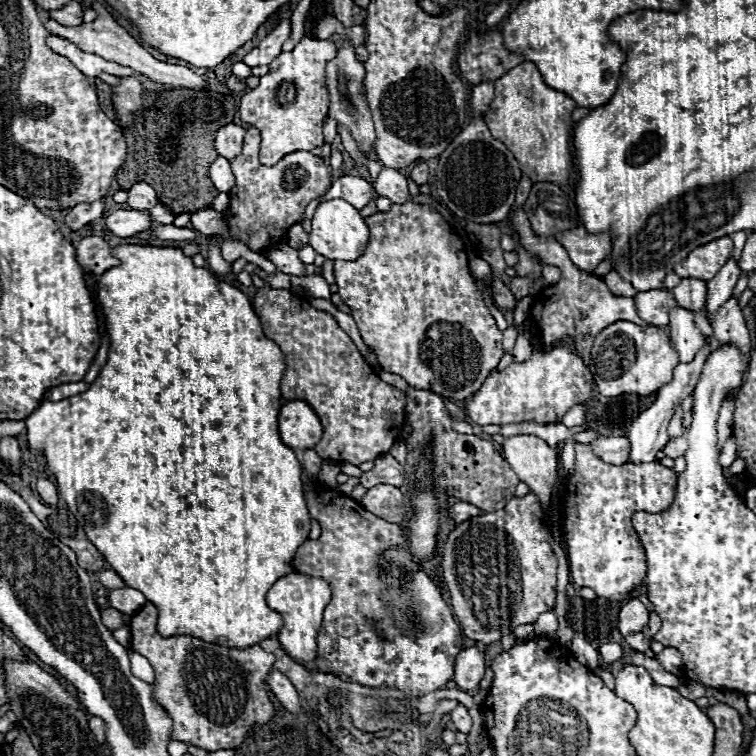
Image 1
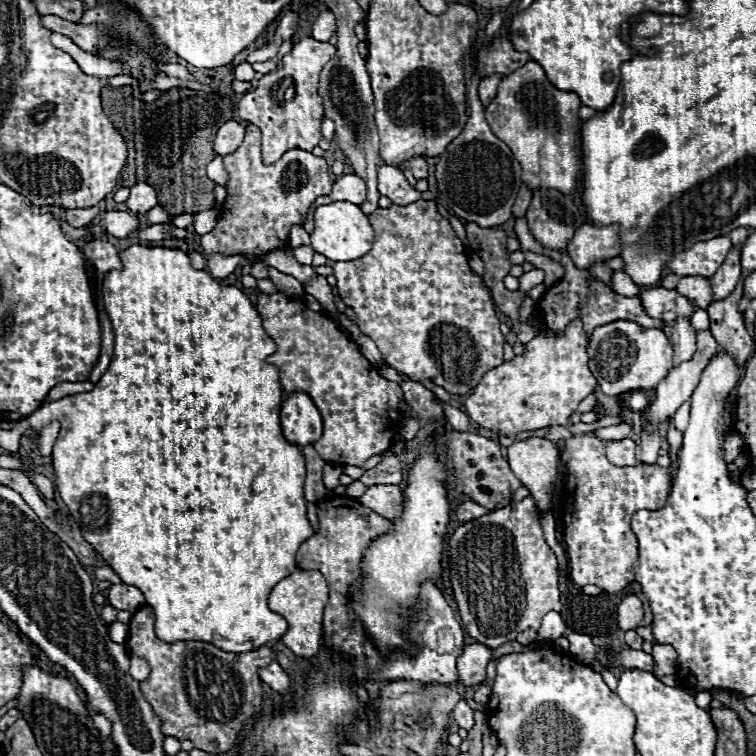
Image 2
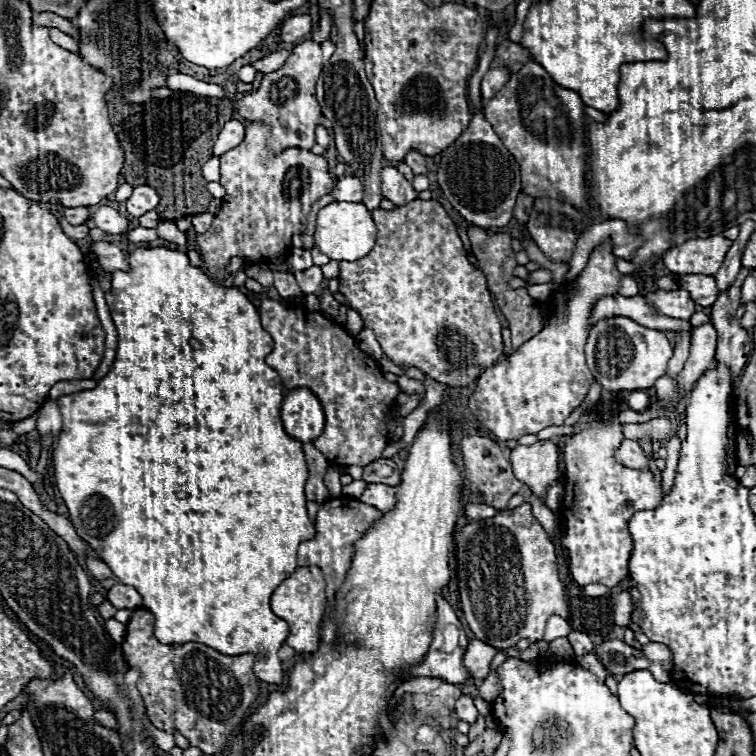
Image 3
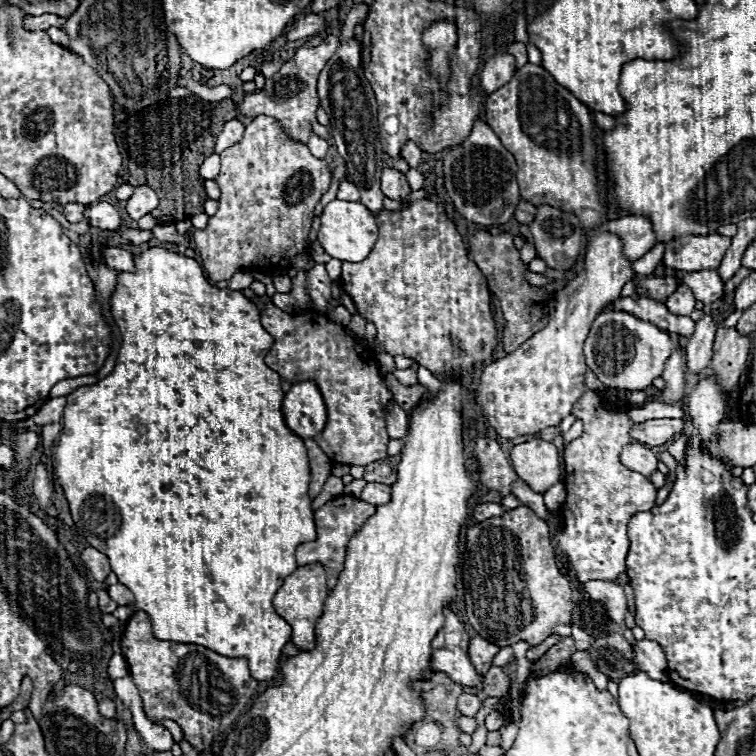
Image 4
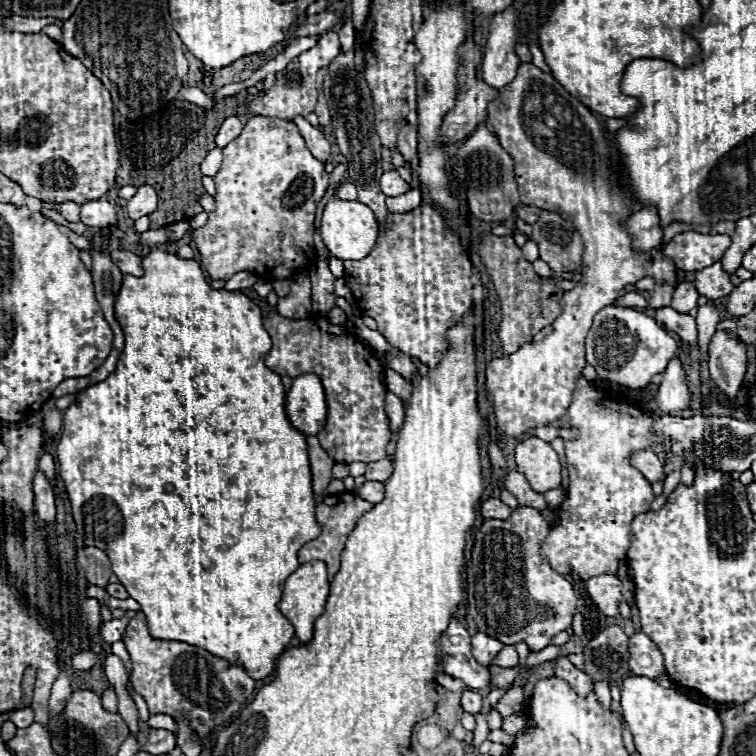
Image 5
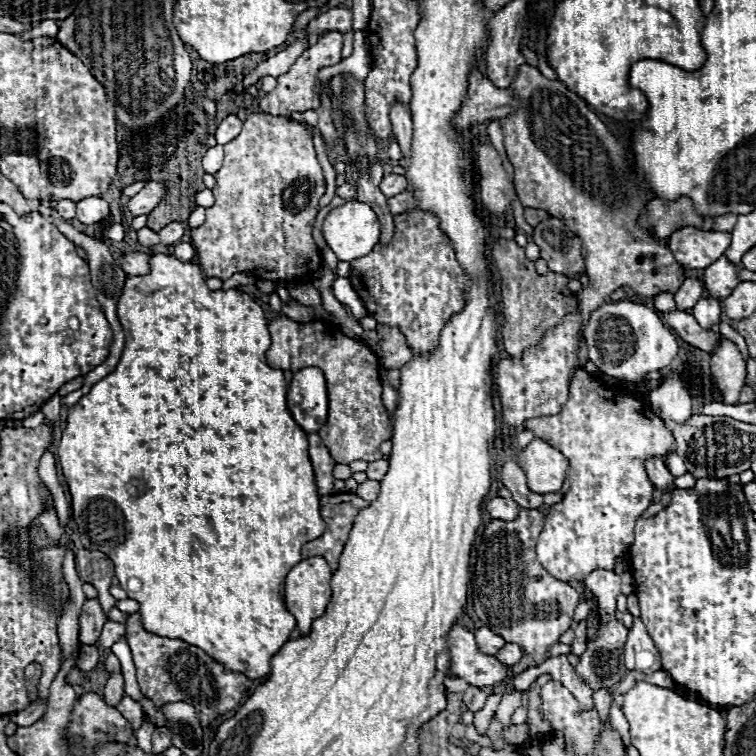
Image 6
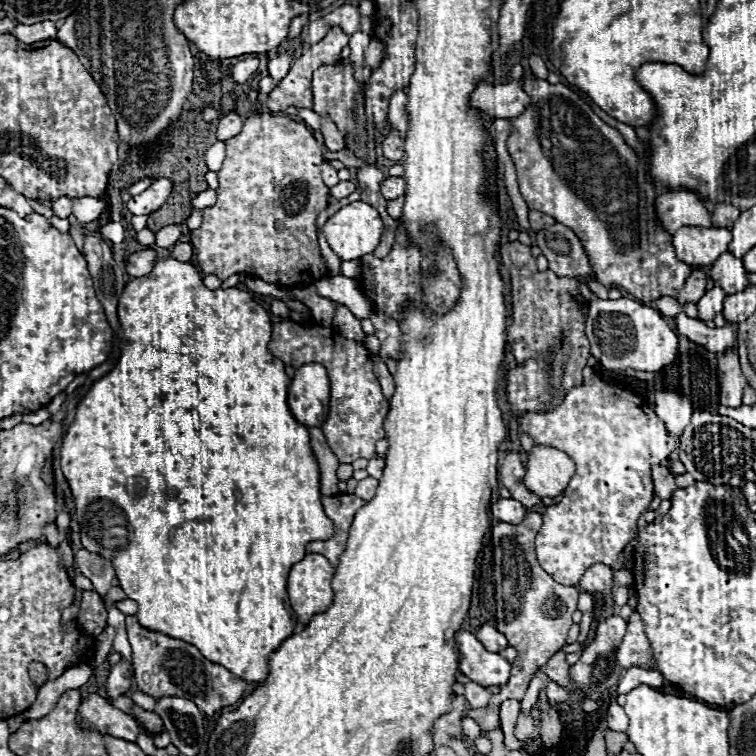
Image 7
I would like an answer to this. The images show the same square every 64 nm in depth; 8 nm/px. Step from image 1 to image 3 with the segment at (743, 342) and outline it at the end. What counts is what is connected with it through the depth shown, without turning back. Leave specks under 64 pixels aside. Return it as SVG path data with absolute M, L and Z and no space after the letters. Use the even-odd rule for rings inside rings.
M742 270L734 284L724 290L712 306L710 322L718 332L718 346L716 346L716 364L724 364L730 370L730 380L734 382L752 354L752 338L734 318L736 308L740 306L740 288L746 278L746 270Z

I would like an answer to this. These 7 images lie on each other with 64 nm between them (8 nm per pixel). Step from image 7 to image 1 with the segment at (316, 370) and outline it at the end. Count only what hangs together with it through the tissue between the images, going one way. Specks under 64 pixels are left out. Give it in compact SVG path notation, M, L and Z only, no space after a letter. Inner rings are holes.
M292 400L280 408L280 436L286 446L312 448L322 438L320 418L306 400Z

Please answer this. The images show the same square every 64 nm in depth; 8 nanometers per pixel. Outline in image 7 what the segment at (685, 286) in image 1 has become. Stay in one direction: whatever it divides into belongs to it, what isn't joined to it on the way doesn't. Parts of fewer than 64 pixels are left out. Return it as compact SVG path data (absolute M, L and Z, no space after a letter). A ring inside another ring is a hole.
M730 252L722 254L722 258L718 258L718 262L714 262L710 270L714 284L722 286L726 294L734 294L734 290L744 290L746 286L750 286L746 274L748 272L744 270L742 258L734 258L734 254Z

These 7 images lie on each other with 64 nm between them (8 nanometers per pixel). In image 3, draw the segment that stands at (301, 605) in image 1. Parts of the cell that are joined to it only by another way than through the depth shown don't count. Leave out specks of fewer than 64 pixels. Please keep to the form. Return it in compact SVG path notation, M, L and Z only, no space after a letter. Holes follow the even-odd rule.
M302 566L290 578L286 578L272 594L270 606L276 616L284 618L290 626L290 636L286 644L296 652L316 652L318 648L318 626L326 610L326 592L324 592L324 574L318 566Z

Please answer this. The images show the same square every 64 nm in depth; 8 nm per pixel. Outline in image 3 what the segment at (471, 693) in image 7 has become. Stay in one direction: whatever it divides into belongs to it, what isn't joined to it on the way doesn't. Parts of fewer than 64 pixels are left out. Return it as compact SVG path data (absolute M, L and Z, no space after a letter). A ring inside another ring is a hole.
M462 694L462 696L458 698L458 702L456 702L456 716L458 716L460 720L466 720L466 722L474 724L476 718L478 718L478 710L476 710L476 706L474 706L474 698Z

